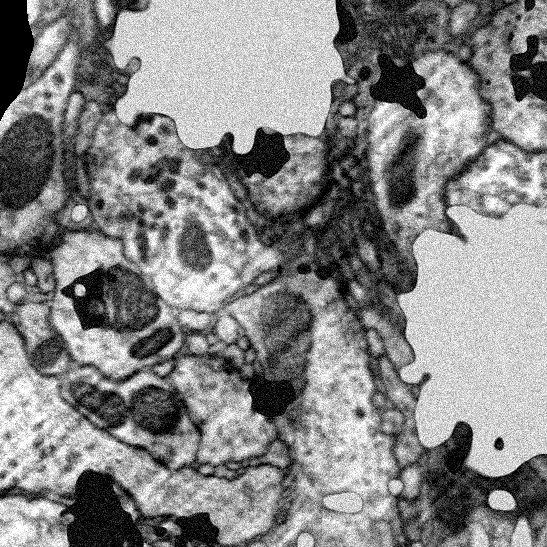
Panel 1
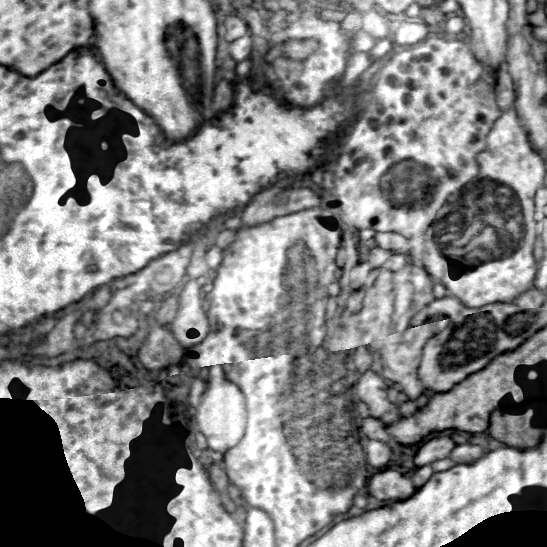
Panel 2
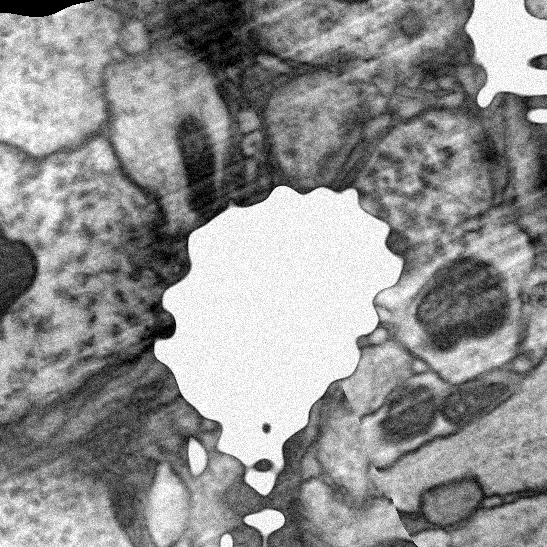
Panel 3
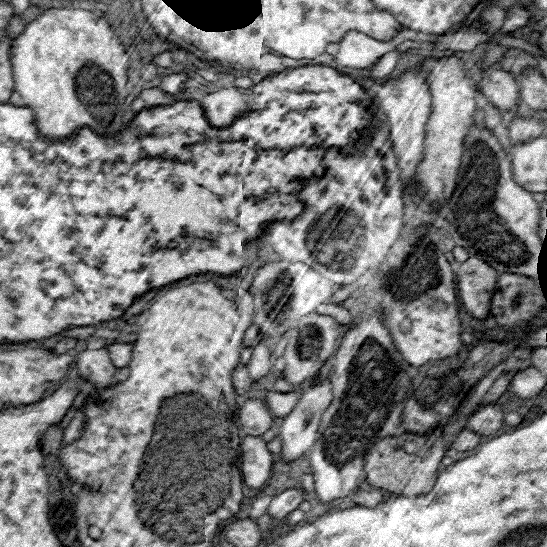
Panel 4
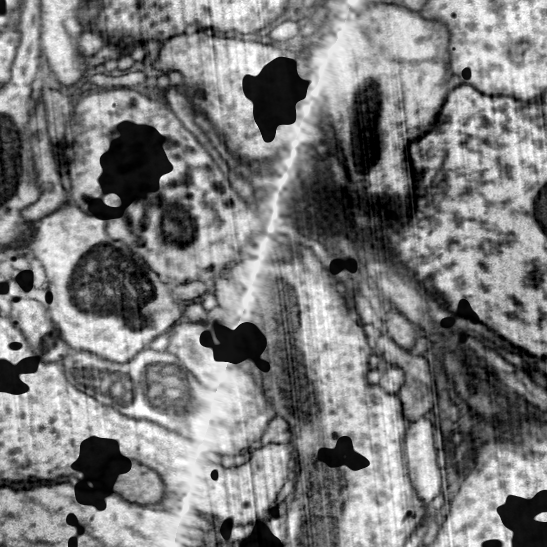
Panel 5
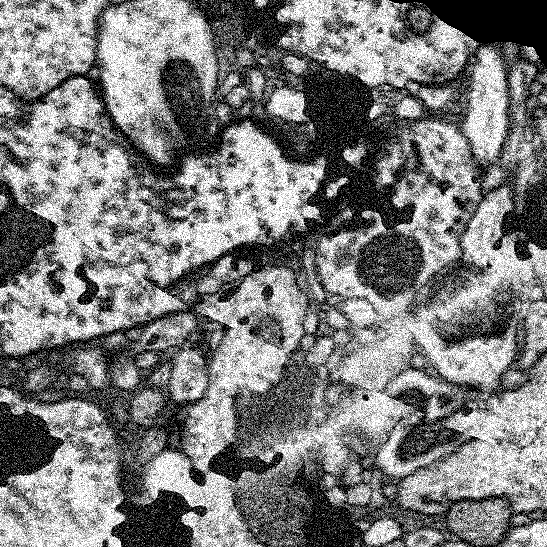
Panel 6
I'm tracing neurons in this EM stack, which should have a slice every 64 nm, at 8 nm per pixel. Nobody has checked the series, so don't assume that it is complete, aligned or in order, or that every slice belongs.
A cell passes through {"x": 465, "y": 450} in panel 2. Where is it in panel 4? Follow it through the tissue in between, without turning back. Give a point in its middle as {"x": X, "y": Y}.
{"x": 368, "y": 499}

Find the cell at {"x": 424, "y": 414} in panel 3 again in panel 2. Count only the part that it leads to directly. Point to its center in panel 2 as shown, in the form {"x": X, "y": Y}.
{"x": 485, "y": 327}

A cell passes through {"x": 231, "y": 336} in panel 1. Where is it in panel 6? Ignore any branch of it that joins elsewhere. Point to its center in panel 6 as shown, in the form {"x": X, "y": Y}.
{"x": 321, "y": 350}

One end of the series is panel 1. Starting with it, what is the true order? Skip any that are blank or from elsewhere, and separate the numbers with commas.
1, 5, 3, 2, 6, 4

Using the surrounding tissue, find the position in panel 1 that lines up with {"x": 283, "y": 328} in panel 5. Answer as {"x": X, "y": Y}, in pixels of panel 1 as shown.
{"x": 293, "y": 350}

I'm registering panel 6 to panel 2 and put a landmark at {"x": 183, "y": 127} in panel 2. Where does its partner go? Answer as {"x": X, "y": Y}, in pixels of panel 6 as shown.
{"x": 173, "y": 172}

